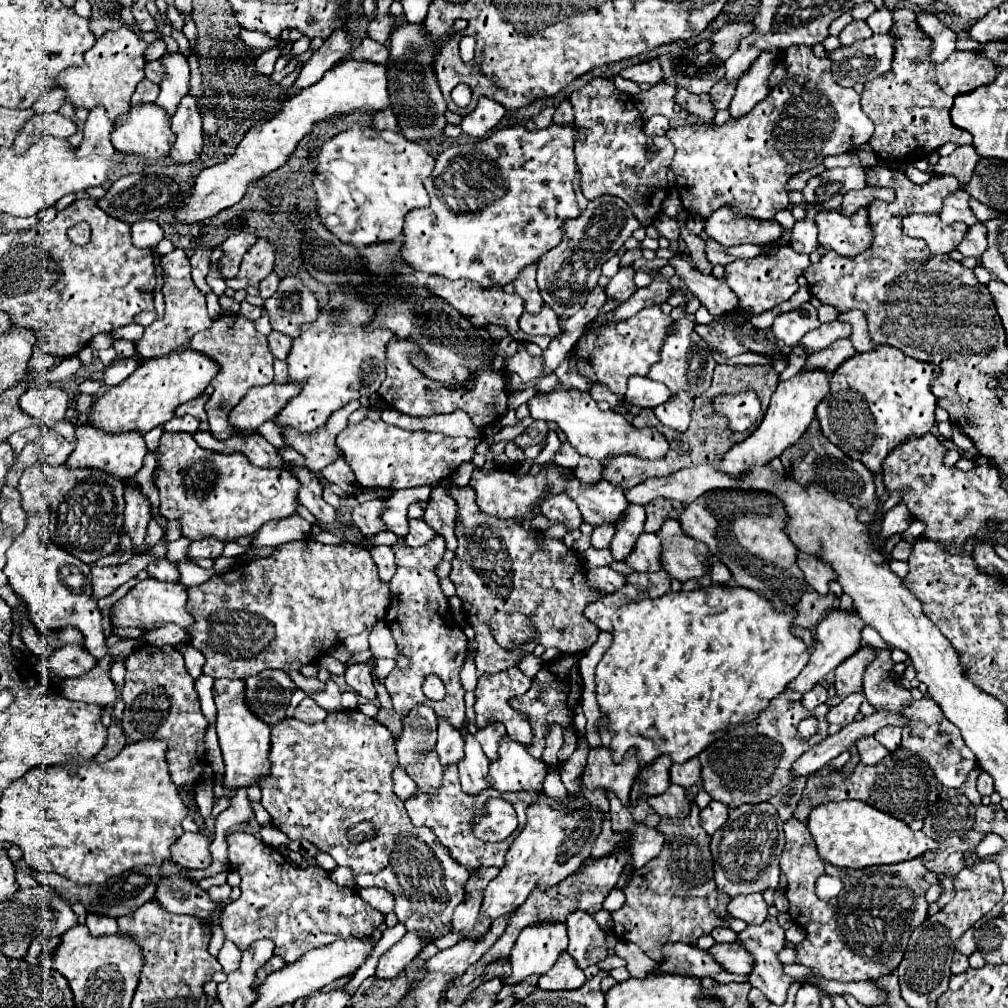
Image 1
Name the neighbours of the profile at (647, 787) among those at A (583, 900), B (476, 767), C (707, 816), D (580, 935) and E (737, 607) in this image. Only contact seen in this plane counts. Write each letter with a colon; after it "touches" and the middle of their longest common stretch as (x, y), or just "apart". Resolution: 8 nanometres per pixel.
A: apart
B: apart
C: apart
D: apart
E: touches (656, 760)

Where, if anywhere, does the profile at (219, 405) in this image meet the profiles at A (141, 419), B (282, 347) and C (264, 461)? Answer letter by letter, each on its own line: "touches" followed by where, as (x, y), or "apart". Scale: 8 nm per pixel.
A: touches (209, 358)
B: touches (269, 349)
C: touches (221, 439)

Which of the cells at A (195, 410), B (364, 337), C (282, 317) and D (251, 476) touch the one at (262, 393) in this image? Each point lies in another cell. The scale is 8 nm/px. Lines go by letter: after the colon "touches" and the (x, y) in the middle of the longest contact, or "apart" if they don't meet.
A: apart
B: touches (292, 398)
C: apart
D: apart

